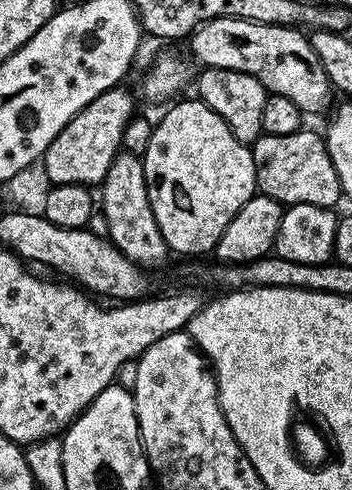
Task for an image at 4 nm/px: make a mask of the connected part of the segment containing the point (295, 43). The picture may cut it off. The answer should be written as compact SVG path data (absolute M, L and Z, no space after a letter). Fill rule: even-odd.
M214 18L190 35L190 57L195 57L203 68L212 66L245 72L256 78L268 94L280 94L293 100L304 115L311 116L332 105L333 87L325 76L325 68L321 68L317 52L313 52L310 37L302 33L302 29L293 26L254 22L248 18Z

